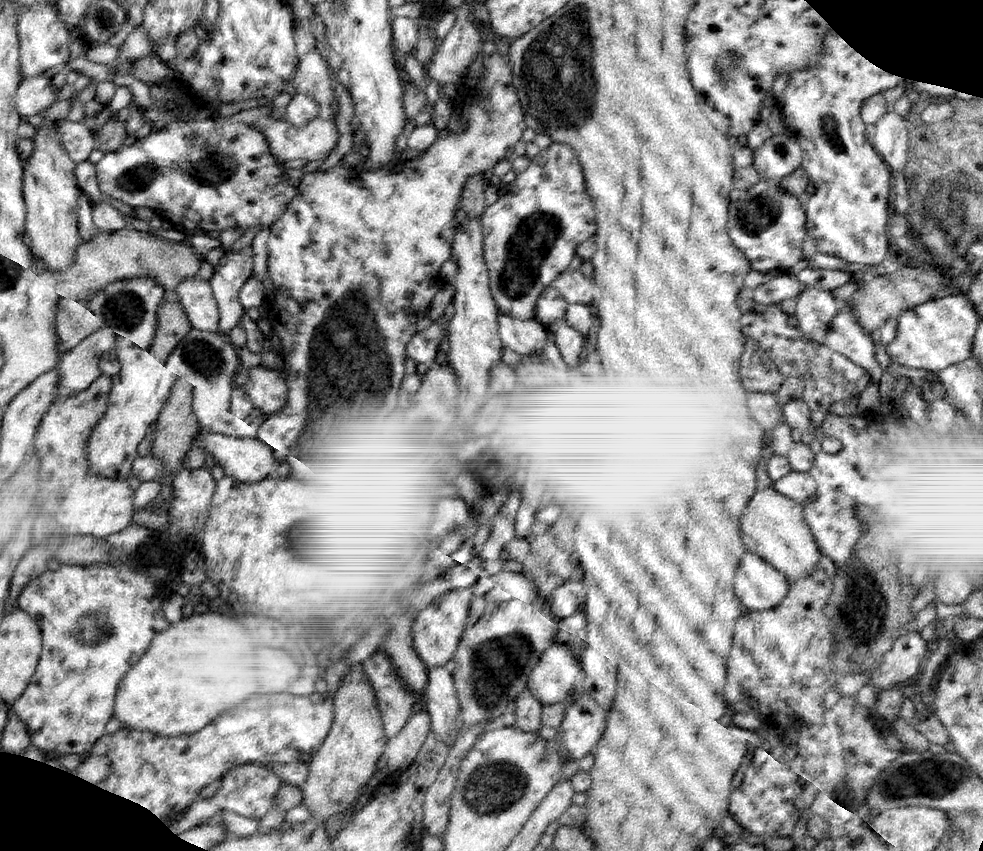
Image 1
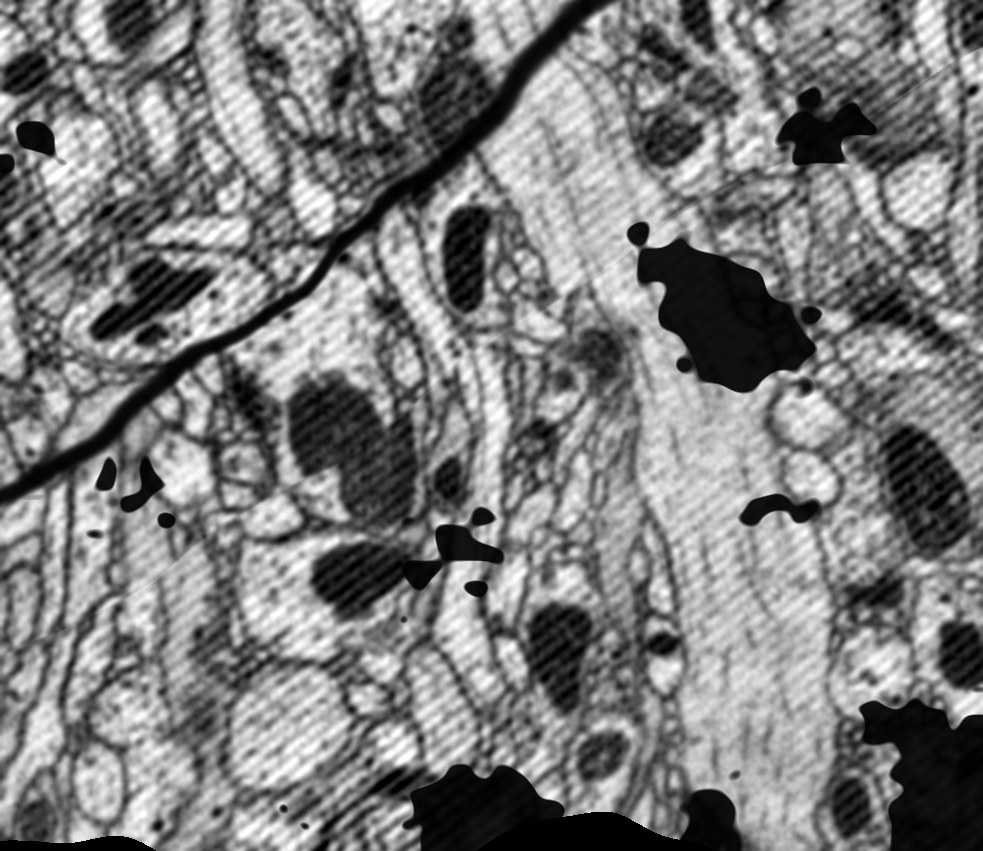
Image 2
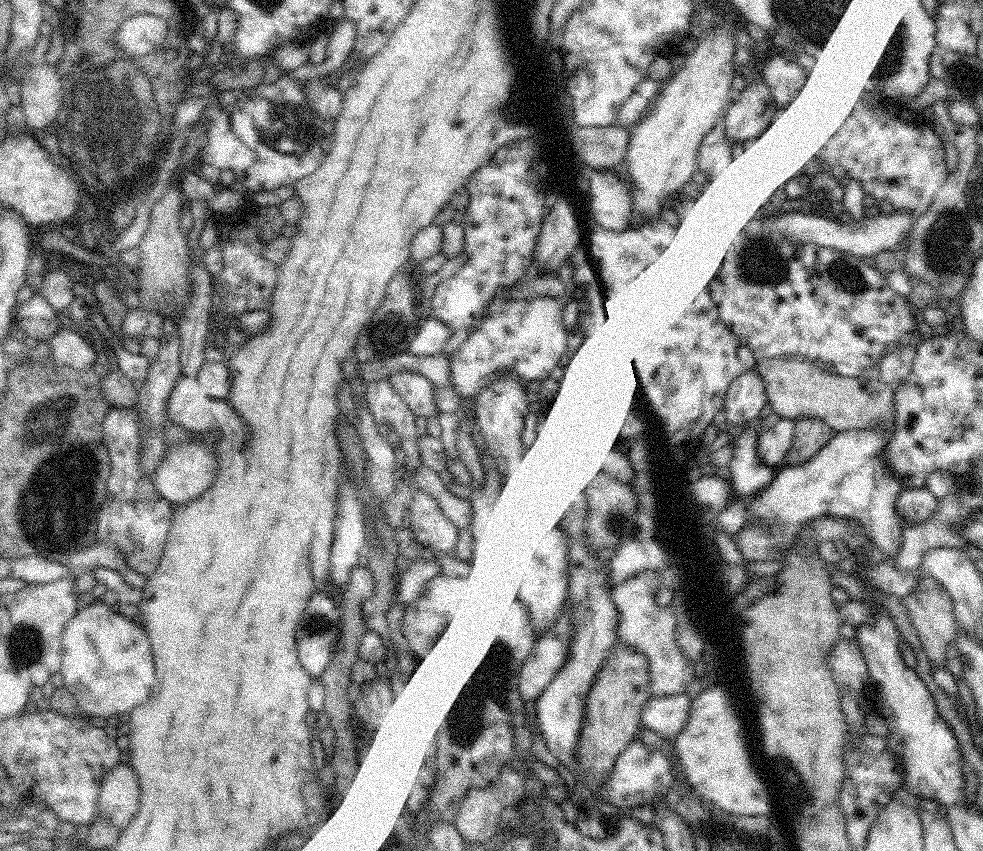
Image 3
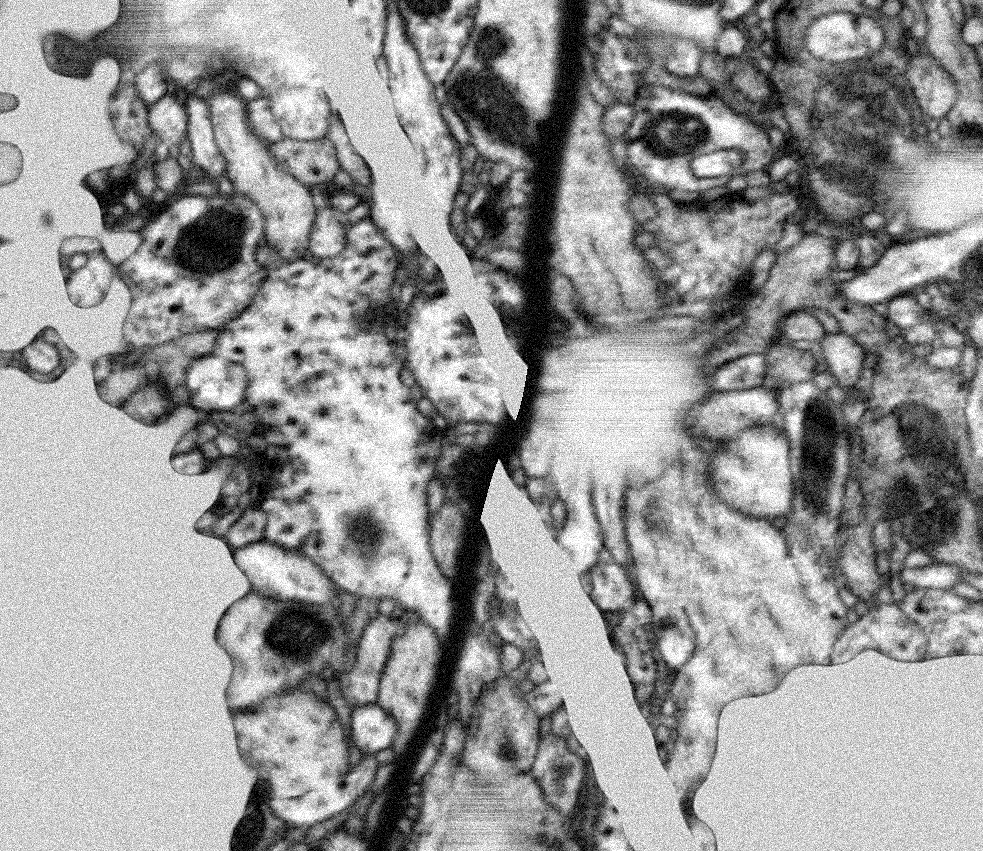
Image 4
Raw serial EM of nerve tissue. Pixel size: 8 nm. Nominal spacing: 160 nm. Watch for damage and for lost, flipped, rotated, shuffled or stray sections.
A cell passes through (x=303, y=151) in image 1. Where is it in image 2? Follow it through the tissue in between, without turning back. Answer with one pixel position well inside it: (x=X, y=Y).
(x=209, y=231)

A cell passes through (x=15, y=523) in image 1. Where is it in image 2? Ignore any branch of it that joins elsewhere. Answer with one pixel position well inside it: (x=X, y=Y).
(x=25, y=583)

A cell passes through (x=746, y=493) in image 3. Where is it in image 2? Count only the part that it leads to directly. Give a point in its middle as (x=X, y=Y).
(x=200, y=403)

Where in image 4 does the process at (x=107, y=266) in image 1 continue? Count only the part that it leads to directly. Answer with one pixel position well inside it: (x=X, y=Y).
(x=167, y=363)

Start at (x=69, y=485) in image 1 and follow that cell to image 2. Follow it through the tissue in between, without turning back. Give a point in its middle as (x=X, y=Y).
(x=140, y=616)

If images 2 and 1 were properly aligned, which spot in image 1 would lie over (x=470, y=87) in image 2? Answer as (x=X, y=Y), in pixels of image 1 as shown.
(x=567, y=56)

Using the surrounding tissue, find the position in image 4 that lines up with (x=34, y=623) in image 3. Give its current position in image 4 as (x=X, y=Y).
(x=950, y=630)

